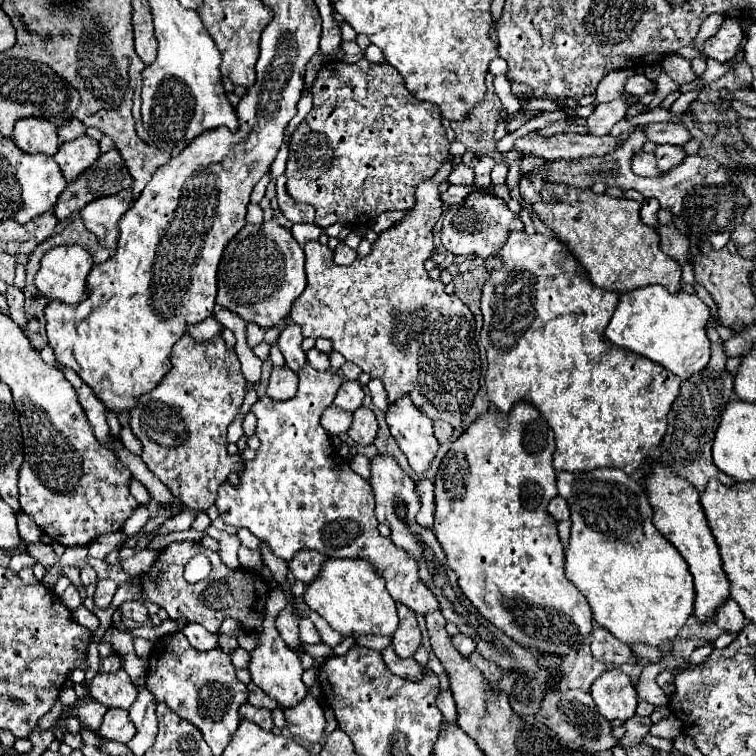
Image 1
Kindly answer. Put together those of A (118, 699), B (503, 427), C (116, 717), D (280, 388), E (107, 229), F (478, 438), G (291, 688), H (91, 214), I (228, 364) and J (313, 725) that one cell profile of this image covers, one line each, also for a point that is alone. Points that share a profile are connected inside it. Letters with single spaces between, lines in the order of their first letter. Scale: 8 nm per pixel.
A
B F
C
D
E H
G
I
J

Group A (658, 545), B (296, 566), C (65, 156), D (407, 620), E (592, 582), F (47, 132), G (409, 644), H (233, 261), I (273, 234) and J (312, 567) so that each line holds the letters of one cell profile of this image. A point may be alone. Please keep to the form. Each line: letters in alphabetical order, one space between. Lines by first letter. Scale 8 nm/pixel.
A E
B J
C
D G
F
H I

